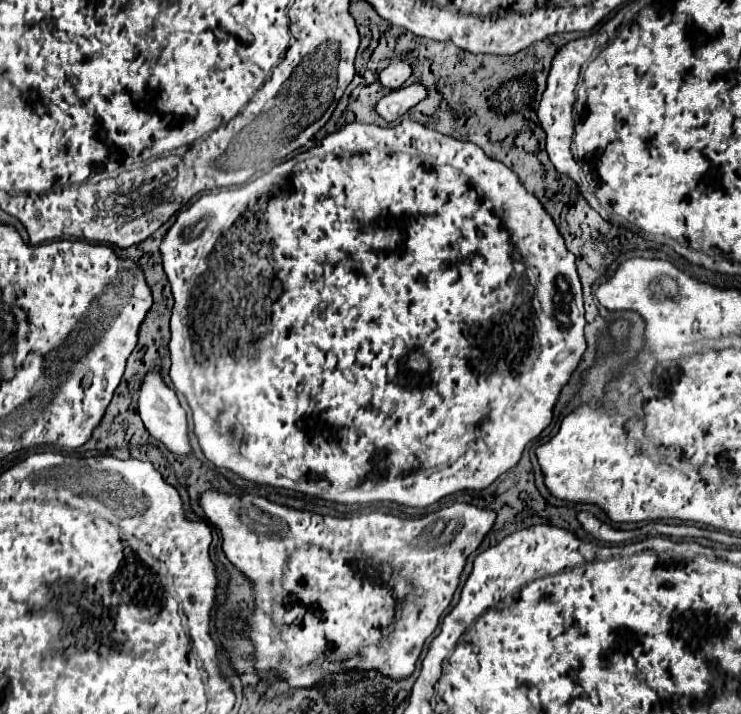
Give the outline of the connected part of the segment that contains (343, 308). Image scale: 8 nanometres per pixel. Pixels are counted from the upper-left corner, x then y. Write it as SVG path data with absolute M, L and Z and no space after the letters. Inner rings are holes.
M403 120L403 122L399 122L399 124L395 124L395 126L387 126L387 128L381 128L381 126L373 126L373 124L361 124L361 122L351 122L351 124L347 124L347 126L345 126L345 128L341 128L341 130L337 130L337 132L333 132L333 134L329 134L329 136L325 136L325 138L323 138L323 142L321 142L321 144L319 144L319 146L313 146L313 148L309 148L309 150L307 150L307 152L301 152L301 154L297 154L297 156L295 156L295 158L291 158L291 160L287 160L287 162L281 162L281 164L277 164L277 166L275 166L275 168L271 168L271 170L269 170L269 172L265 172L265 174L259 174L259 176L257 176L257 178L253 178L253 180L249 180L249 182L247 182L247 184L243 184L243 186L239 186L239 188L223 188L223 190L217 190L217 192L209 192L209 194L203 194L203 196L201 196L201 198L199 198L199 200L195 200L195 202L193 202L193 204L191 204L191 206L189 206L189 208L185 208L185 210L181 210L181 212L179 212L179 214L177 214L177 218L175 218L175 222L173 222L173 226L171 226L171 228L169 228L169 230L167 230L167 234L165 234L165 236L163 236L163 240L161 240L161 246L159 246L159 254L161 254L161 262L163 262L163 272L165 272L165 276L167 276L167 280L169 280L169 284L171 284L171 292L173 292L173 298L175 298L175 306L173 306L173 316L171 316L171 340L169 340L169 354L171 354L171 370L169 370L169 376L171 376L171 382L173 382L173 386L175 386L175 390L177 390L177 392L181 392L181 394L183 394L183 396L185 396L185 398L187 398L187 404L189 404L189 408L191 408L191 412L193 412L193 424L195 424L195 434L197 434L197 438L199 438L199 444L201 444L201 450L203 450L203 454L205 454L205 456L207 456L207 460L211 460L211 462L213 462L213 464L215 464L215 466L217 466L217 468L225 468L225 470L231 470L231 472L233 472L233 474L237 474L237 476L241 476L241 478L243 478L243 480L249 480L249 482L255 482L255 484L265 484L265 486L273 486L273 488L287 488L287 490L293 490L293 492L301 492L301 494L309 494L309 496L313 496L313 498L321 498L321 500L329 500L329 502L337 502L337 504L369 504L369 502L397 502L397 504L403 504L403 506L411 506L411 508L425 508L425 506L429 506L429 504L435 504L435 502L437 502L437 500L441 500L441 498L445 498L445 496L449 496L449 494L455 494L455 492L461 492L461 490L483 490L483 488L487 488L487 486L489 486L489 484L493 484L493 482L495 482L495 480L497 480L497 478L499 478L499 476L501 476L501 474L503 474L503 472L507 472L507 470L511 470L511 468L513 468L513 466L517 466L517 462L519 462L519 460L521 460L521 454L523 454L523 450L525 450L525 446L527 446L527 444L529 444L529 442L531 442L531 440L533 440L533 438L537 438L537 436L539 436L539 434L541 434L541 432L543 432L543 430L545 430L545 428L547 428L547 426L549 426L549 424L551 424L551 420L553 420L553 406L555 406L555 402L557 402L557 398L559 398L559 394L561 394L561 390L563 390L563 386L565 386L565 384L567 384L567 382L569 382L569 380L571 380L571 374L573 374L573 372L575 372L575 368L577 368L577 366L579 366L579 362L581 362L581 356L583 356L583 354L585 354L585 348L587 348L587 346L585 346L585 336L583 336L583 328L585 328L585 316L583 316L583 314L585 314L585 312L583 312L583 294L581 294L581 282L579 282L579 274L577 274L577 268L575 268L575 256L573 256L573 254L571 254L571 252L569 252L569 250L567 250L567 248L565 248L565 244L563 244L563 238L561 238L561 234L559 234L559 232L557 232L557 228L555 228L555 224L553 224L553 220L551 220L551 216L549 216L549 214L547 214L547 212L545 212L545 210L543 210L543 206L541 206L541 202L539 202L539 200L537 200L537 198L535 198L535 196L533 196L533 194L529 194L529 192L527 192L527 190L525 190L525 188L523 188L523 184L521 184L521 182L519 182L519 180L517 180L517 176L515 176L515 174L513 174L513 172L511 172L511 170L509 170L509 168L507 168L507 166L505 166L505 164L501 164L501 162L497 162L497 160L491 160L491 158L489 158L489 156L485 156L485 154L483 154L483 150L481 150L481 148L479 148L479 146L475 146L475 144L471 144L471 142L463 142L463 140L455 140L455 138L451 138L451 136L445 136L445 134L439 134L439 132L435 132L435 130L429 130L429 128L427 128L427 126L423 126L423 124L419 124L419 122L415 122L415 120ZM229 284L243 284L243 286L257 286L257 284L261 284L261 286L265 286L265 288L263 288L263 290L261 290L261 294L259 294L259 296L255 296L255 298L253 298L253 300L255 300L255 302L249 302L249 296L245 296L245 298L241 298L241 300L237 300L237 298L233 298L233 296L231 296L231 292L229 292ZM247 302L249 302L249 304L253 304L253 308L251 308L251 312L253 312L253 314L251 314L251 318L253 318L253 320L257 320L257 332L255 332L255 330L249 330L249 332L247 332L247 330L245 330L245 328L241 328L241 330L243 330L243 332L239 332L239 330L237 330L237 328L233 328L233 326L231 326L231 318L235 318L235 316L237 316L237 314L241 314L241 312L239 312L239 308L241 308L241 310L245 310L245 312L247 312ZM515 370L517 370L517 376L515 376L515 382L513 382L513 378L511 378L511 380L509 380L509 378L507 378L507 374L511 374L511 376L513 376L513 372L515 372ZM411 372L427 372L427 374L429 374L429 382L423 382L423 384L421 384L421 386L419 386L419 384L413 384L413 382L415 382L415 380L413 380L413 374L411 374Z

